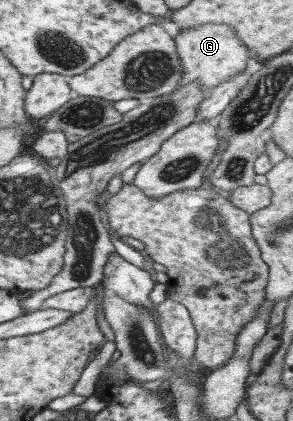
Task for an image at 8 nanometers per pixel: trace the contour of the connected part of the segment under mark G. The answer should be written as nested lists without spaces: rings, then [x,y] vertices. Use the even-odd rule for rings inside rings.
[[[205,24],[179,31],[175,35],[174,44],[183,73],[177,89],[195,81],[206,95],[223,81],[242,72],[250,56],[235,36],[235,31],[226,25]]]

